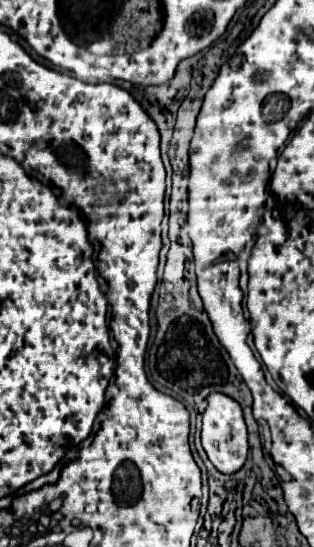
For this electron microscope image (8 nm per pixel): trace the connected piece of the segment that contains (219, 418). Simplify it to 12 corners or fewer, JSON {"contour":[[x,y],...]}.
{"contour":[[213,392],[201,444],[223,474],[247,460],[243,408]]}

